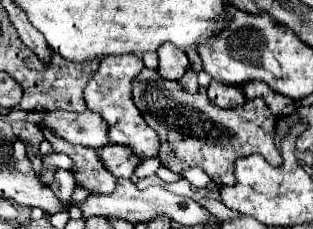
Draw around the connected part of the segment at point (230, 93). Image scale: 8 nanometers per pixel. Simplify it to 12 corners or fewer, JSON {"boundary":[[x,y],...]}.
{"boundary":[[212,80],[208,98],[218,108],[246,102],[242,88]]}

